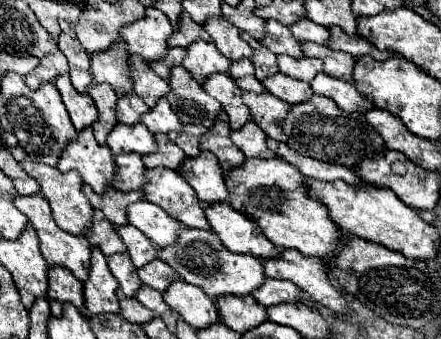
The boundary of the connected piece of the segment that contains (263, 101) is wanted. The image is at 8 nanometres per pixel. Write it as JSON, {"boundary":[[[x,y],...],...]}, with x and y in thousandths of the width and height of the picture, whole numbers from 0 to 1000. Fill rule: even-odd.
{"boundary":[[[553,271],[549,277],[553,307],[571,324],[576,360],[621,413],[630,419],[649,419],[649,395],[639,383],[639,360],[649,348],[649,336],[658,330],[662,307],[621,289],[612,271],[599,277],[576,277],[576,271]]]}

